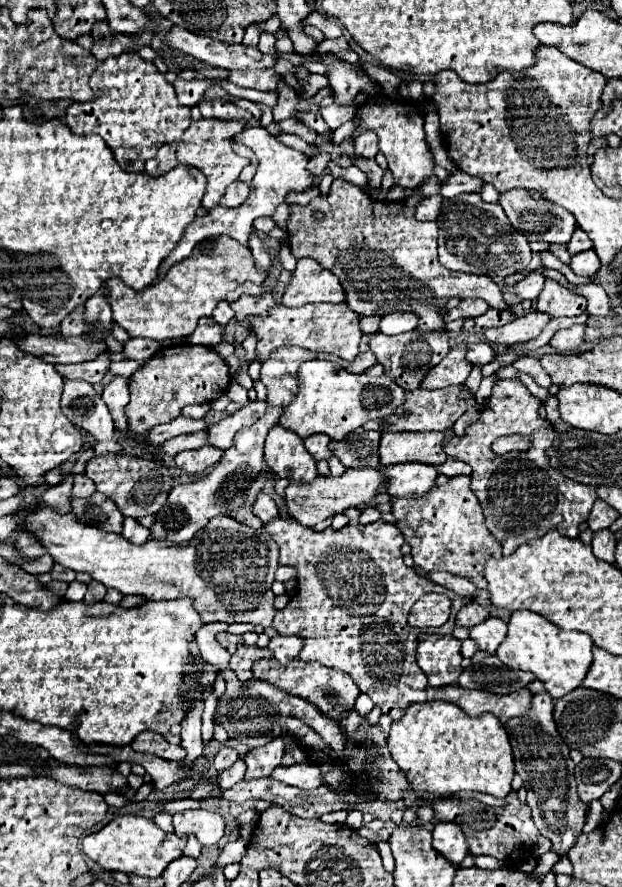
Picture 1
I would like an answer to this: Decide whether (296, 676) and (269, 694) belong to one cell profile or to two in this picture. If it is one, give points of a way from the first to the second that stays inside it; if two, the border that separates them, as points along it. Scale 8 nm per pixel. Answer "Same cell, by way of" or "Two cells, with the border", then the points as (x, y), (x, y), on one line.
Two cells, with the border (253, 678), (269, 681), (283, 689), (286, 693), (307, 699), (310, 703), (314, 703), (318, 709), (321, 709), (322, 713), (342, 723)

